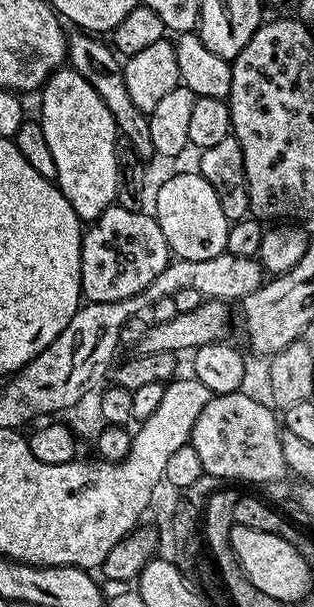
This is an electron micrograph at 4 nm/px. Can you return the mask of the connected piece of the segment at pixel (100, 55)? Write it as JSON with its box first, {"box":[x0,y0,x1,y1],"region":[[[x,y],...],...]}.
{"box":[66,31,155,159],"region":[[[85,31],[71,32],[66,39],[69,68],[84,75],[84,79],[88,79],[88,83],[92,83],[96,95],[100,95],[100,99],[104,99],[104,107],[108,107],[108,111],[112,111],[112,119],[116,123],[119,134],[125,141],[132,143],[138,156],[143,159],[153,158],[155,152],[152,147],[152,135],[148,131],[149,116],[136,107],[128,93],[123,62],[120,60],[119,54],[107,42],[106,46],[102,41],[105,40],[101,36],[91,35]]]}

